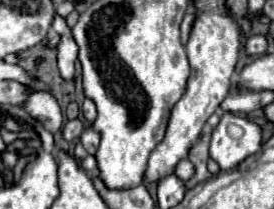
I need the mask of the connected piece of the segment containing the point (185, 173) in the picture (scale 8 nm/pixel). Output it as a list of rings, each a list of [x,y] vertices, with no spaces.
[[[185,159],[185,161],[181,161],[181,163],[177,165],[177,171],[175,171],[175,175],[177,175],[177,177],[181,177],[183,181],[187,181],[187,179],[191,179],[191,177],[195,175],[195,167],[193,167],[193,163],[191,163],[189,159]]]

